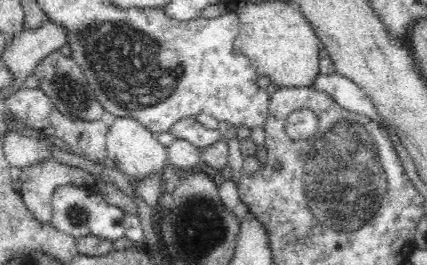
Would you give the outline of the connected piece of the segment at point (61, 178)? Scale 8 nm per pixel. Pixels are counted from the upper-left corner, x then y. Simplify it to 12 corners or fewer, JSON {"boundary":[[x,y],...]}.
{"boundary":[[56,160],[23,169],[18,190],[33,217],[50,224],[55,188],[98,192],[99,180]]}

